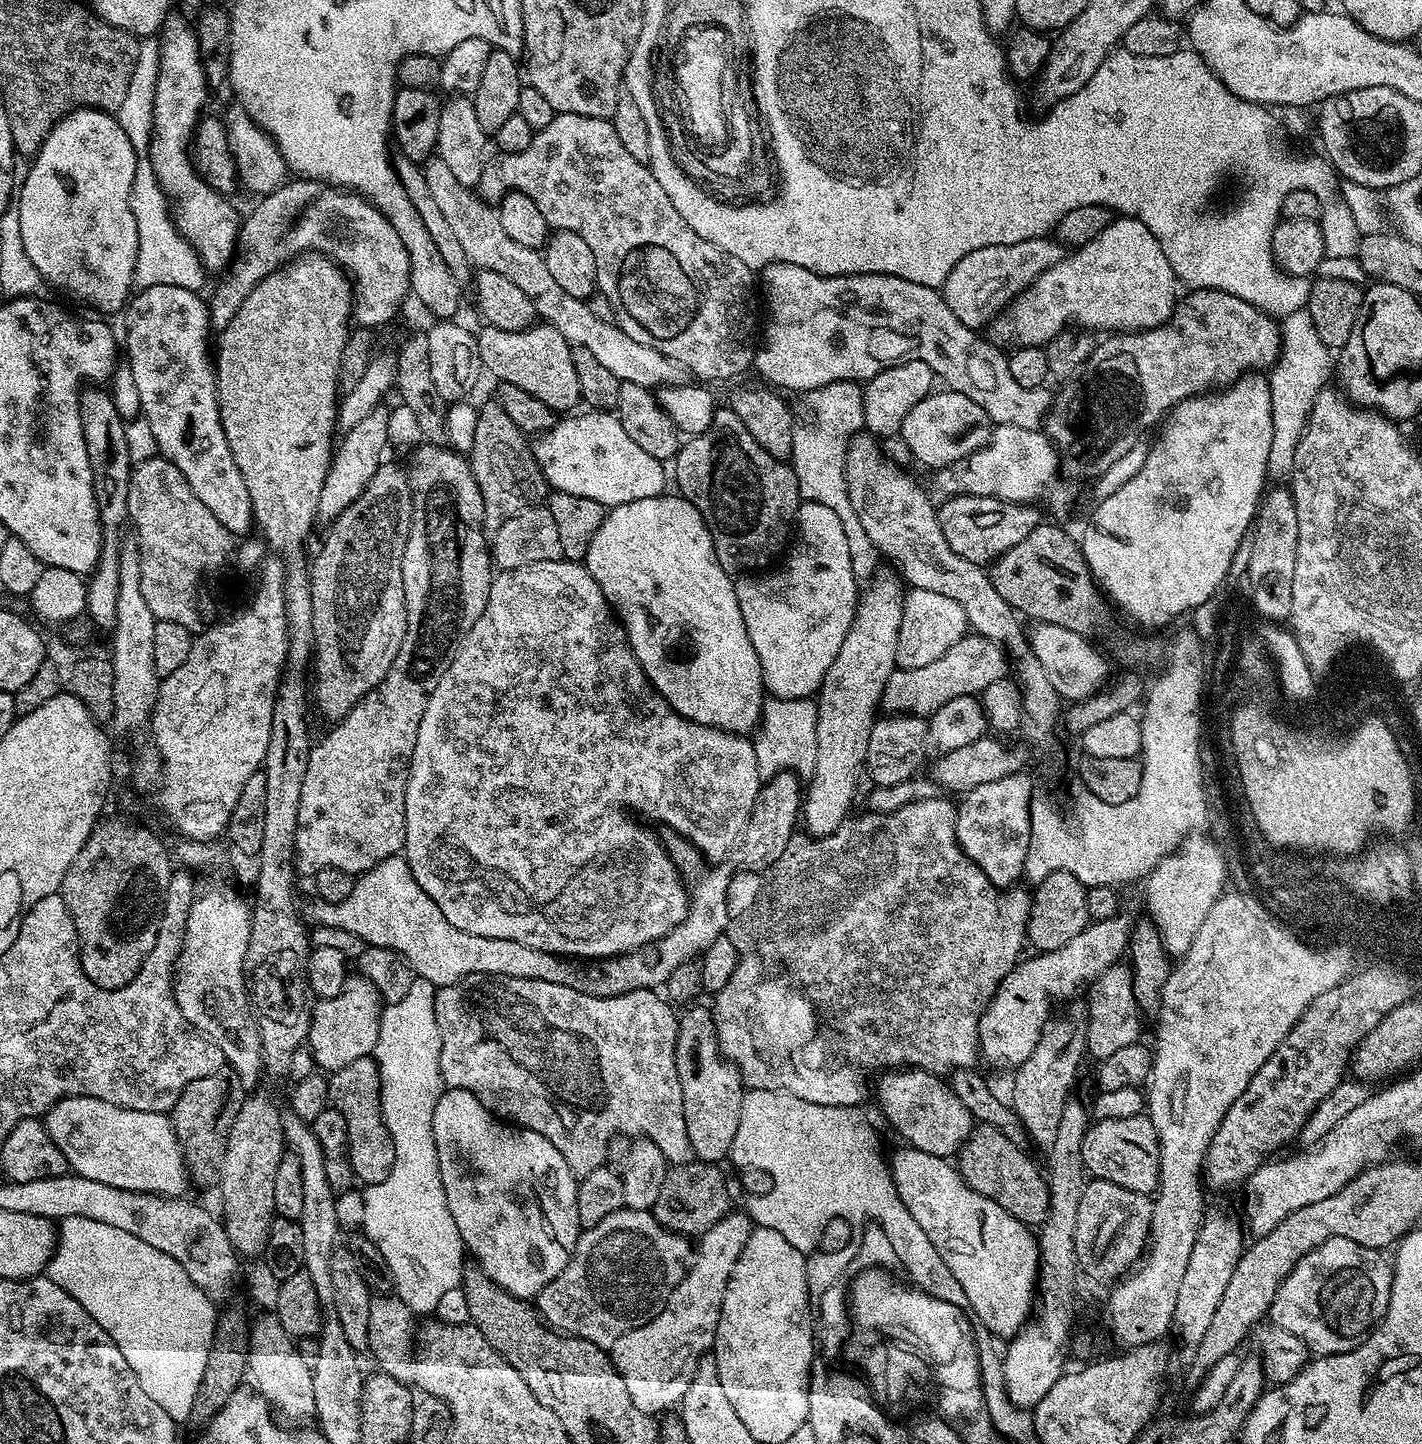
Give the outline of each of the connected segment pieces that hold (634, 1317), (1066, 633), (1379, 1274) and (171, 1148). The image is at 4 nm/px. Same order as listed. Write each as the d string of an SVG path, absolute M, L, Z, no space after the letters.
M624 1207L602 1218L596 1226L581 1231L574 1254L570 1262L566 1262L566 1270L562 1270L558 1278L551 1280L540 1291L539 1296L535 1297L534 1307L548 1327L565 1336L577 1336L586 1342L594 1342L594 1346L608 1350L614 1342L618 1342L618 1338L622 1338L622 1334L650 1322L650 1318L661 1312L674 1286L678 1286L687 1274L693 1255L694 1248L689 1237L664 1228L651 1211Z
M1039 622L1033 623L1027 629L1027 633L1028 645L1034 650L1034 658L1042 662L1042 670L1046 670L1046 678L1050 678L1050 686L1054 686L1061 701L1089 700L1092 695L1105 687L1109 679L1108 660L1092 645L1095 643L1089 637L1074 630L1066 630L1066 626Z
M1330 1238L1326 1242L1322 1242L1314 1250L1310 1250L1310 1254L1306 1254L1298 1262L1298 1266L1294 1266L1294 1270L1290 1270L1290 1274L1282 1282L1282 1286L1278 1286L1278 1294L1274 1294L1274 1302L1272 1303L1272 1311L1270 1320L1273 1325L1281 1327L1282 1330L1288 1330L1290 1334L1294 1334L1295 1338L1300 1338L1307 1346L1309 1353L1316 1356L1337 1356L1343 1352L1353 1352L1358 1345L1365 1340L1372 1329L1380 1323L1382 1317L1386 1314L1386 1306L1390 1306L1390 1290L1392 1289L1392 1266L1389 1257L1378 1248L1367 1248L1358 1242L1350 1242L1350 1238Z
M64 1096L46 1113L42 1123L50 1138L54 1138L58 1150L62 1150L69 1169L75 1175L94 1182L106 1182L106 1186L118 1186L118 1190L150 1192L153 1196L180 1198L190 1188L180 1143L172 1129L171 1119L163 1112L130 1110L114 1102L102 1102L102 1098L93 1096Z

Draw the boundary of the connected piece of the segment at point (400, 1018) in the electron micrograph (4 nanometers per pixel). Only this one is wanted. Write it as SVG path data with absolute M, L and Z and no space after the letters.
M419 978L413 979L410 990L398 1002L383 1009L378 1030L374 1059L380 1065L380 1109L386 1130L394 1138L394 1170L386 1182L369 1184L363 1189L364 1222L362 1231L367 1239L381 1251L391 1276L395 1295L405 1309L435 1313L438 1302L448 1291L461 1287L466 1267L466 1249L454 1226L450 1206L446 1206L446 1190L442 1190L442 1174L438 1170L438 1154L434 1146L434 1106L446 1090L440 1055L442 1038L434 1014L437 985Z

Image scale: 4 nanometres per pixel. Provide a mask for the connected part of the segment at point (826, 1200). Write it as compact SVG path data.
M748 1088L742 1098L742 1119L738 1121L738 1134L734 1134L734 1146L730 1153L730 1160L736 1163L740 1168L753 1168L754 1170L766 1170L772 1179L772 1188L764 1196L751 1197L752 1205L746 1208L749 1216L761 1228L773 1228L786 1238L790 1246L794 1246L799 1252L810 1254L820 1245L820 1232L826 1230L826 1222L830 1218L839 1216L845 1220L846 1217L852 1216L852 1220L860 1220L860 1216L876 1216L880 1208L888 1208L888 1204L900 1204L902 1198L898 1198L898 1190L892 1181L889 1161L886 1156L880 1153L880 1136L876 1133L876 1128L860 1113L859 1107L853 1106L818 1106L814 1102L806 1102L802 1098L794 1098L785 1092L775 1092L774 1090L758 1090L757 1088Z

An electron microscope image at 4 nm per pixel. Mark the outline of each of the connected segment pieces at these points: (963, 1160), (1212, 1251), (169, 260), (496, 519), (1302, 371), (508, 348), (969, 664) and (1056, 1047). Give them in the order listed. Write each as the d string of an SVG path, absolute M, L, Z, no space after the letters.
M977 1123L958 1153L960 1177L978 1194L1002 1206L1014 1218L1029 1226L1043 1225L1048 1217L1050 1189L1045 1173L1024 1153L1019 1144L1010 1142L1002 1130Z
M1212 1212L1205 1213L1200 1224L1198 1238L1194 1242L1194 1250L1190 1254L1190 1262L1186 1262L1186 1275L1182 1277L1182 1286L1178 1286L1178 1306L1174 1306L1174 1332L1180 1335L1182 1343L1188 1350L1194 1350L1203 1336L1214 1313L1218 1310L1218 1302L1222 1302L1222 1294L1230 1282L1230 1274L1234 1274L1234 1266L1245 1252L1244 1242L1239 1226L1227 1222L1222 1216Z
M144 38L140 40L138 50L138 62L134 62L134 74L130 77L130 87L126 90L126 99L122 106L116 109L114 115L116 121L126 130L130 138L130 146L136 151L136 173L134 174L134 186L130 190L130 206L134 210L134 218L138 226L138 256L136 258L136 269L134 270L133 281L140 288L149 288L155 284L166 286L182 286L194 293L201 291L204 284L206 269L204 263L198 258L198 254L192 248L192 243L180 235L176 229L176 222L173 213L170 211L170 201L165 196L158 178L154 174L152 157L148 154L148 141L152 134L152 111L154 110L154 86L158 82L158 66L160 65L160 42L156 38Z
M498 402L480 404L474 426L474 446L470 453L474 482L482 494L484 531L495 534L506 522L527 508L543 505L550 495L540 464L532 457L529 437L506 414Z
M1307 307L1294 310L1294 314L1283 317L1280 327L1280 356L1270 369L1270 410L1274 422L1274 434L1270 437L1270 458L1268 459L1268 480L1284 482L1294 470L1294 454L1298 442L1308 425L1314 398L1329 383L1328 375L1334 372L1334 352L1327 348L1314 330Z
M537 322L532 327L517 332L498 330L491 326L484 326L481 329L481 332L475 333L481 365L487 371L489 368L497 376L500 384L518 386L522 390L526 390L526 394L534 394L534 398L538 398L538 402L546 402L546 406L550 406L552 411L557 414L571 413L575 409L572 407L581 403L578 374L574 370L574 358L572 357L573 347L554 326L545 322Z
M965 634L961 640L954 642L954 646L950 646L950 650L946 650L946 654L942 654L942 658L934 658L934 662L930 662L926 666L918 666L917 668L902 668L898 666L894 669L886 682L880 702L885 713L907 714L909 716L927 718L942 706L946 706L946 702L953 701L954 698L976 696L983 693L984 688L990 686L990 682L998 682L1005 679L1009 672L1010 661L999 644L995 644L994 641L986 636Z
M1049 1023L1044 1033L1040 1035L1038 1046L1015 1069L1010 1083L1013 1096L1010 1107L1019 1118L1024 1128L1025 1137L1033 1140L1043 1150L1054 1146L1054 1138L1058 1135L1058 1122L1062 1122L1062 1110L1068 1105L1072 1086L1076 1082L1076 1074L1080 1070L1080 1056L1076 1053L1076 1028L1072 1024Z

